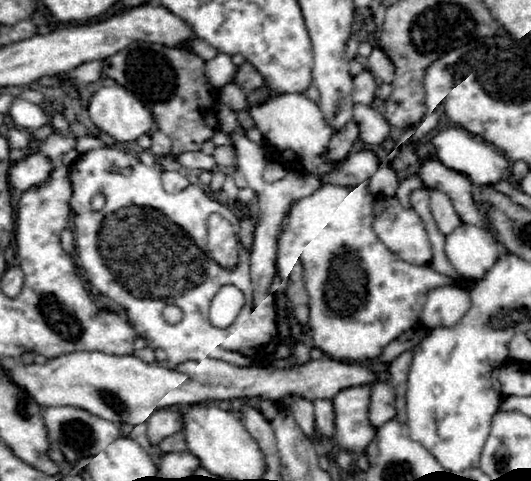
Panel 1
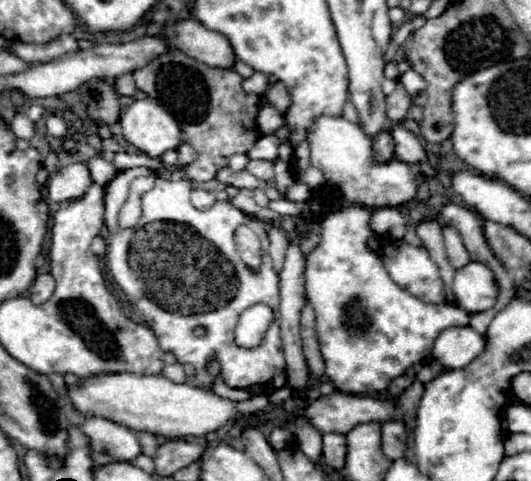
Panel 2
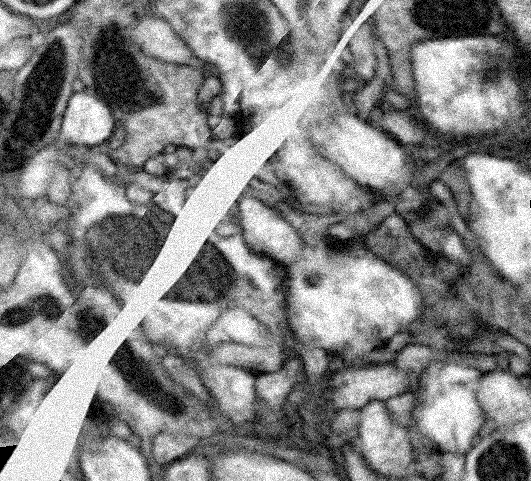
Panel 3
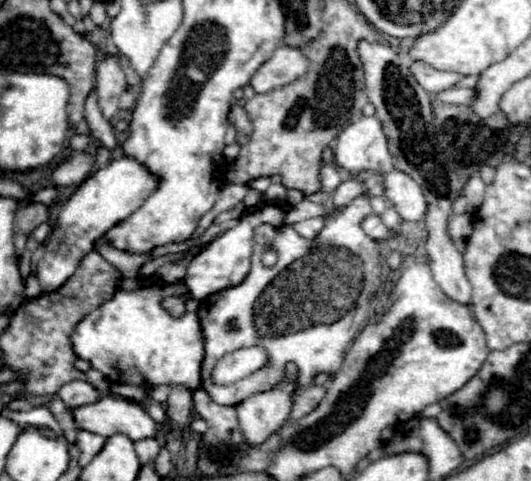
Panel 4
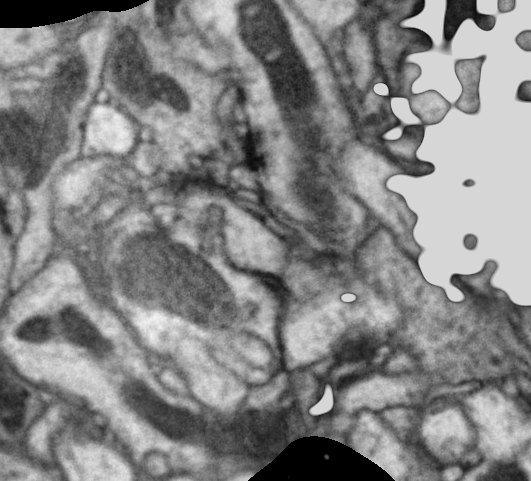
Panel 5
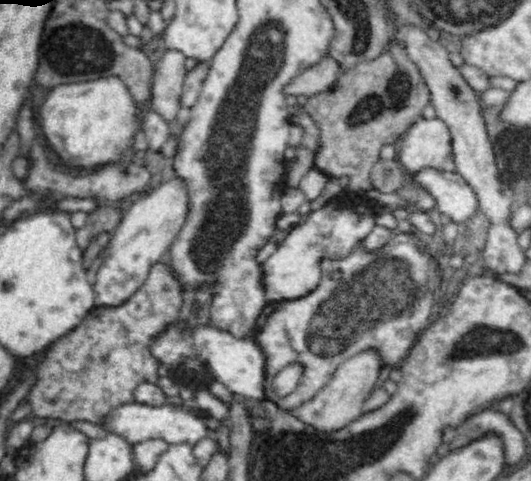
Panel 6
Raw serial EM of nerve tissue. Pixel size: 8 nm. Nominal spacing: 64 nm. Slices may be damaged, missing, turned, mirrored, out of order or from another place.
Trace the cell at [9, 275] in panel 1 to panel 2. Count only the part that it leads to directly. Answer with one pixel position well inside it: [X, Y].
[43, 288]

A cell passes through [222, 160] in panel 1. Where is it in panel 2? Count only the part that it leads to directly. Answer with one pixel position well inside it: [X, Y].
[264, 171]

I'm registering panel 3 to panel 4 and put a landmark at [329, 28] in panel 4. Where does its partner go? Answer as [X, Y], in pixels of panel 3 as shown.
[117, 4]

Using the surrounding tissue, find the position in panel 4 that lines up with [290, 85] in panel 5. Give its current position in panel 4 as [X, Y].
[179, 106]

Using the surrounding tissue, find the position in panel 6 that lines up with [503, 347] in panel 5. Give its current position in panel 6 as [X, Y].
[44, 387]

